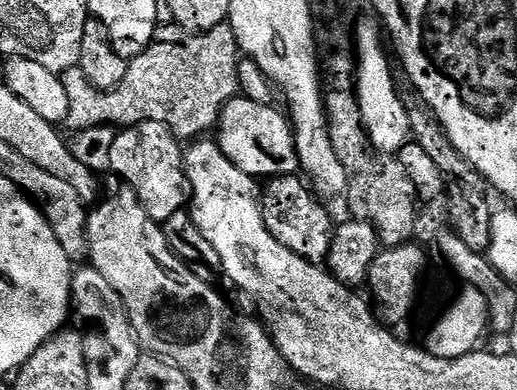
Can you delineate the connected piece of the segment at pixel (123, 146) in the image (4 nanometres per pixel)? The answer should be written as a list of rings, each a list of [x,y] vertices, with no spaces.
[[[143,119],[140,123],[126,126],[113,139],[113,144],[107,147],[107,163],[115,174],[121,178],[122,184],[128,185],[135,194],[141,198],[141,202],[149,210],[149,216],[158,221],[170,219],[175,213],[179,213],[187,203],[187,184],[185,181],[185,169],[183,166],[183,147],[173,131],[166,123],[158,119]]]

